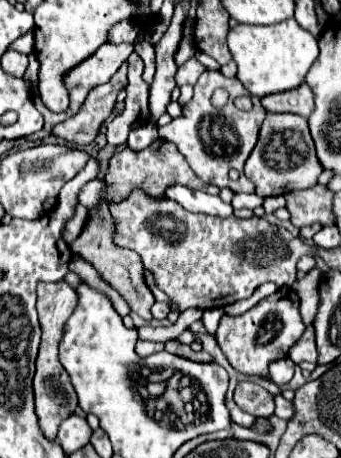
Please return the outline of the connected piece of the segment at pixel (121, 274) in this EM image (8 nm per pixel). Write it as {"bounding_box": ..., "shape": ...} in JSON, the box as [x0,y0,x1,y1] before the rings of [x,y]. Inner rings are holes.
{"bounding_box":[71,203,155,321],"shape":[[[101,203],[99,211],[91,211],[91,217],[83,229],[83,233],[79,235],[77,241],[73,241],[71,245],[71,251],[73,253],[79,253],[85,261],[89,261],[101,275],[103,279],[115,287],[123,297],[125,301],[129,303],[131,311],[133,313],[139,313],[141,317],[145,317],[149,321],[149,315],[151,315],[151,305],[155,303],[151,291],[147,289],[145,281],[143,281],[143,265],[141,265],[141,257],[131,251],[131,249],[121,249],[117,247],[113,241],[111,241],[111,235],[113,235],[113,223],[111,223],[111,215],[109,215],[109,209],[107,209],[107,203]]]}

